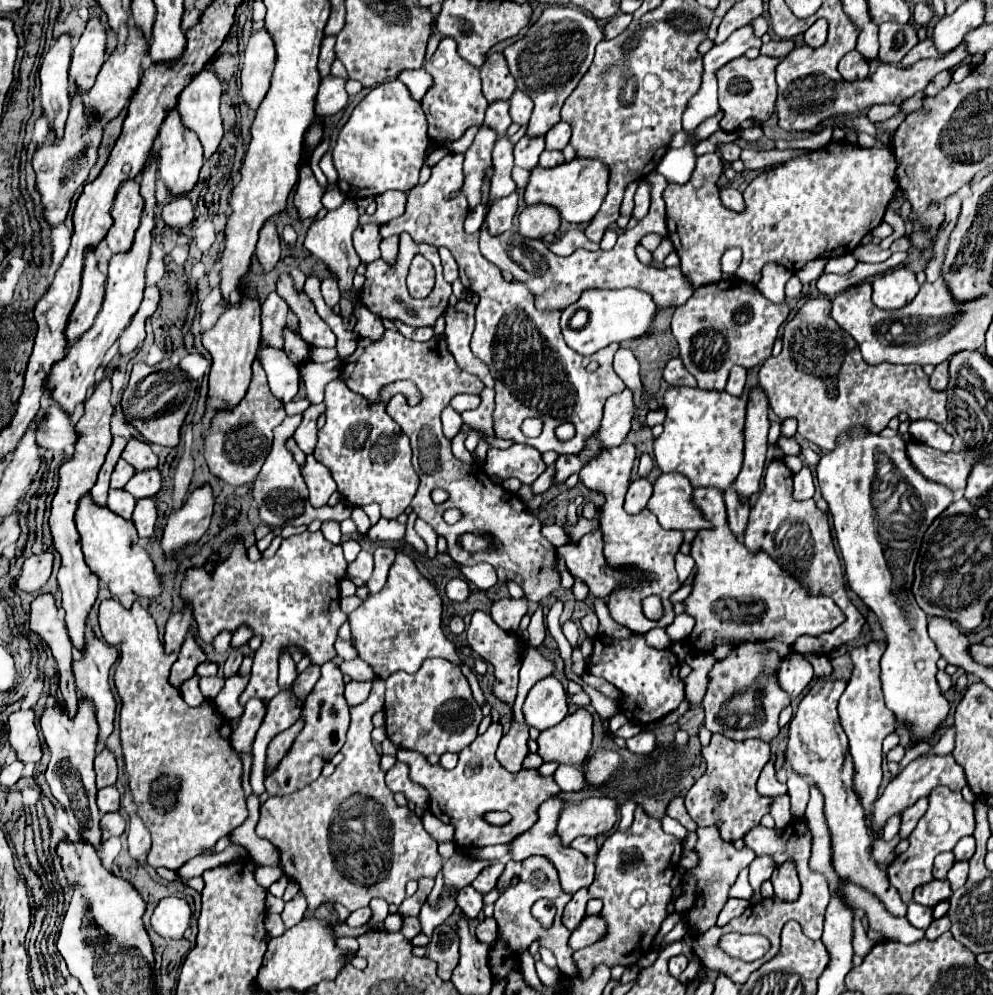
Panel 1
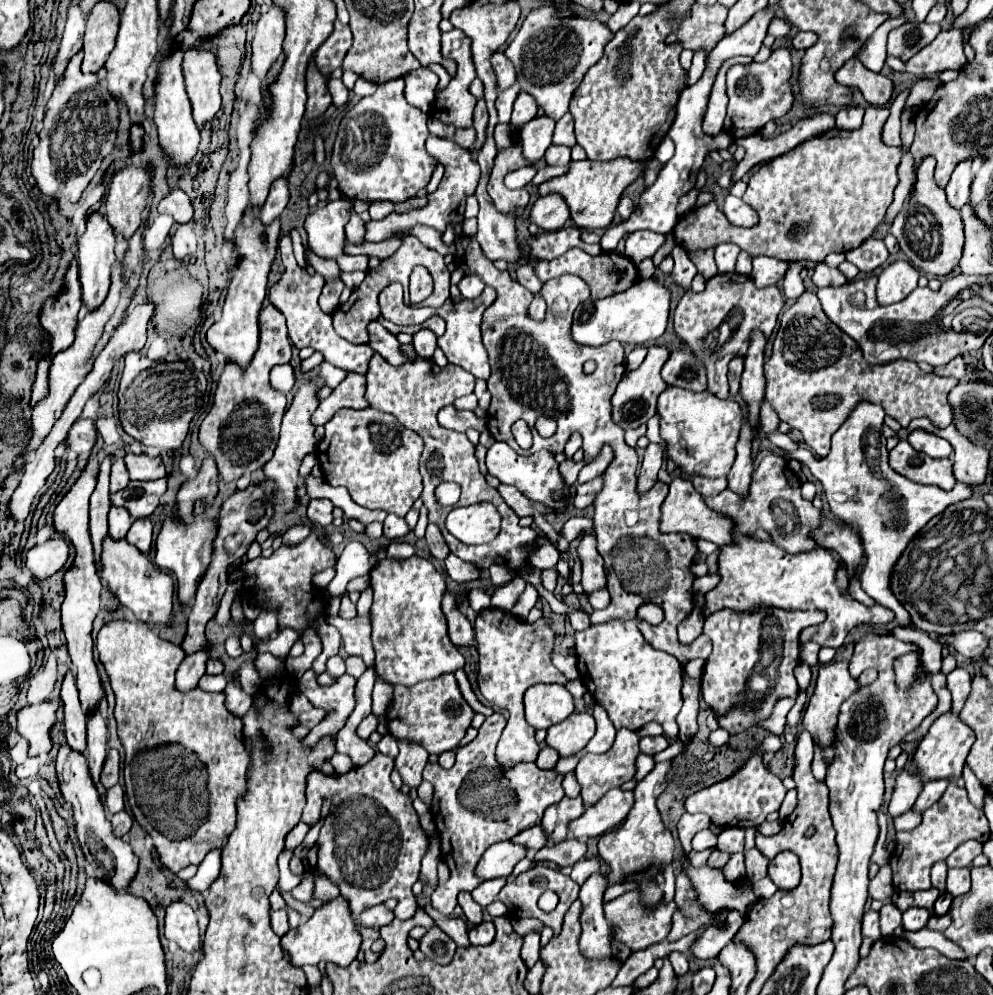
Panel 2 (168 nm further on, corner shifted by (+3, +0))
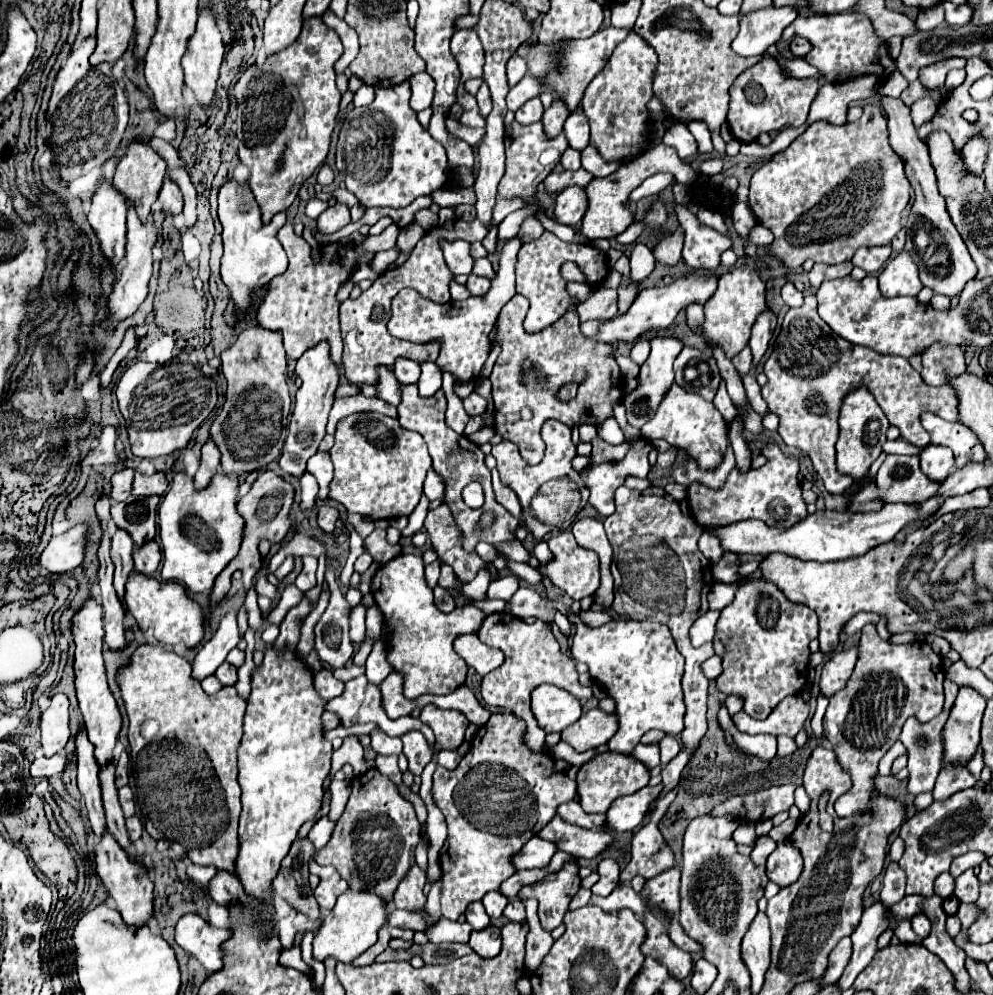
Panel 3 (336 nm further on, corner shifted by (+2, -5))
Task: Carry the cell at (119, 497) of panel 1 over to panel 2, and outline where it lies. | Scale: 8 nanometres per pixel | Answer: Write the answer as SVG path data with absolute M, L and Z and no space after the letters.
M112 508L110 510L108 536L112 536L112 540L122 540L130 526L132 526L132 518L126 508Z

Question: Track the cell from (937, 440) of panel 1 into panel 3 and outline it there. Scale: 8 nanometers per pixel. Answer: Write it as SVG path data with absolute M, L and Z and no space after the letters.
M929 443L929 445L921 447L919 459L921 459L923 473L933 477L935 481L943 481L949 475L949 471L953 469L953 453L951 453L951 449L941 447L941 445Z

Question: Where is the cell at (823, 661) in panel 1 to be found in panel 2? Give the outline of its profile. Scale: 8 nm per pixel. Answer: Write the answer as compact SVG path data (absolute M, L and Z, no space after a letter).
M810 641L808 644L802 644L802 660L810 666L818 664L818 650L820 650L820 646L816 642Z

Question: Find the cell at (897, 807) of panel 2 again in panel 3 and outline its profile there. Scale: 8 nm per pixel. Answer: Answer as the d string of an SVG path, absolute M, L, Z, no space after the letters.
M947 711L937 715L933 721L921 725L917 719L909 719L903 725L901 741L907 747L909 757L909 781L907 793L919 795L929 793L941 771L941 729L947 721Z

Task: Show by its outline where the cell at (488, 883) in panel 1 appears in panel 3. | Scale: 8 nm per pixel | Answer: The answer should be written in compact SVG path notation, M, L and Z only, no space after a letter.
M489 891L489 893L485 893L485 897L481 901L485 905L487 915L491 919L497 919L497 917L501 917L501 913L503 913L503 909L505 909L509 899L503 893L499 893L499 891Z

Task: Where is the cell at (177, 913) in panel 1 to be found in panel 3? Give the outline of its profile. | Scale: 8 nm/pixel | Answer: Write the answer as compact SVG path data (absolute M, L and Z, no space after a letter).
M195 913L183 915L175 925L177 945L211 973L221 969L221 943L225 939L229 939L227 929L215 929Z

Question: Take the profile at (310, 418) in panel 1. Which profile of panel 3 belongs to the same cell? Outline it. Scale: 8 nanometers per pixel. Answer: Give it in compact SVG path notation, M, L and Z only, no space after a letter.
M351 395L351 397L343 397L343 399L335 399L333 409L329 413L329 423L327 423L327 433L335 433L335 425L339 419L349 417L353 413L361 413L361 411L375 411L375 413L383 413L383 415L391 415L397 417L397 409L393 405L389 405L387 401L381 401L377 397L365 397L365 395Z

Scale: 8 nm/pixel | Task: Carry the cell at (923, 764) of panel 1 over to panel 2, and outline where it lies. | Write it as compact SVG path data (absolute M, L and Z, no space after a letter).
M948 712L944 716L940 716L928 730L928 734L924 736L924 740L920 742L916 756L914 756L914 764L916 764L916 774L920 774L922 778L930 778L930 780L938 780L938 778L948 778L948 780L956 780L962 776L962 766L966 762L966 756L974 744L974 736L972 736L972 728L968 728L968 724L964 724L960 720L960 716Z

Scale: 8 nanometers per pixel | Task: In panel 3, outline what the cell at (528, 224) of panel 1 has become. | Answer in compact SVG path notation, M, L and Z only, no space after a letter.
M567 187L557 195L553 219L561 225L579 225L585 215L585 191L581 187Z

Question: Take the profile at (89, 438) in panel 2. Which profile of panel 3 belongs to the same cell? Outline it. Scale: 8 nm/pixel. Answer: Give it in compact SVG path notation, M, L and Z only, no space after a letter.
M103 427L97 439L99 439L99 445L93 451L89 451L89 455L81 461L83 469L91 469L91 467L99 467L99 465L117 461L117 451L115 451L117 431L113 427Z

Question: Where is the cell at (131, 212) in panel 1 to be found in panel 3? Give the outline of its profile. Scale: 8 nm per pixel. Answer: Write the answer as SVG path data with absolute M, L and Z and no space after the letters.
M133 141L117 165L113 185L131 203L141 219L147 223L151 205L157 201L165 177L165 161L149 149L147 143Z

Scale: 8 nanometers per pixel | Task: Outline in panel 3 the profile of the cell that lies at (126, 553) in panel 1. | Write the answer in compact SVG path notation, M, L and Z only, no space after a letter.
M131 571L125 583L125 603L129 613L135 617L141 631L153 633L159 643L177 645L185 643L185 647L195 647L203 639L203 611L191 601L185 589L175 581L157 581L155 577L147 577L143 573Z

